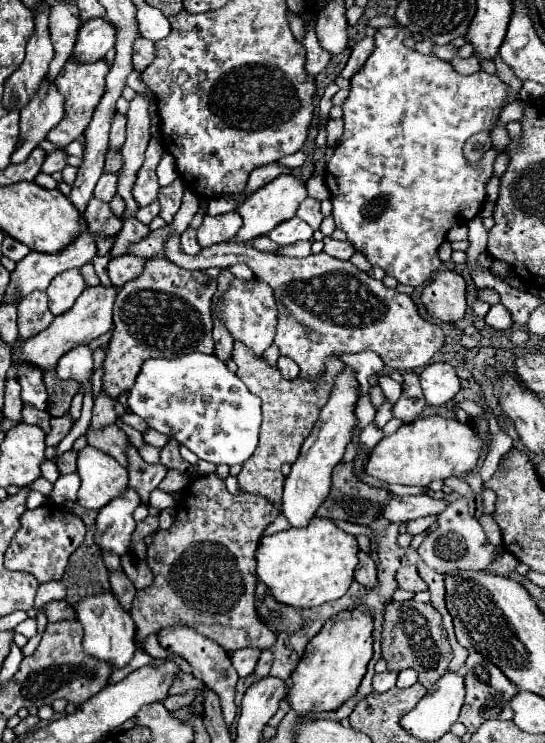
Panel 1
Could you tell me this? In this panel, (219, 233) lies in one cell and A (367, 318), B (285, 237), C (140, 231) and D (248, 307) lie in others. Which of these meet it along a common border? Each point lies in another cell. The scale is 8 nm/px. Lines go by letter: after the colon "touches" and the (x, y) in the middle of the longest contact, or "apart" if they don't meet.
A: touches (217, 243)
B: apart
C: apart
D: apart

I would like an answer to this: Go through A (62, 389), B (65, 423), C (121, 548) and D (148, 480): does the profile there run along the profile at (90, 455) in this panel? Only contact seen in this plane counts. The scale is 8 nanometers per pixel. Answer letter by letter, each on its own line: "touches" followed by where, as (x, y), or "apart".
A: apart
B: apart
C: touches (113, 499)
D: touches (128, 477)

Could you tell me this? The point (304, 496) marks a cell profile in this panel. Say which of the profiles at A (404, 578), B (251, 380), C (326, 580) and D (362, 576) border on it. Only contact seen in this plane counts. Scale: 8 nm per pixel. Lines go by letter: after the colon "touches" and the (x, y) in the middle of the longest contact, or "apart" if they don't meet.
A: apart
B: touches (319, 416)
C: touches (305, 526)
D: apart

